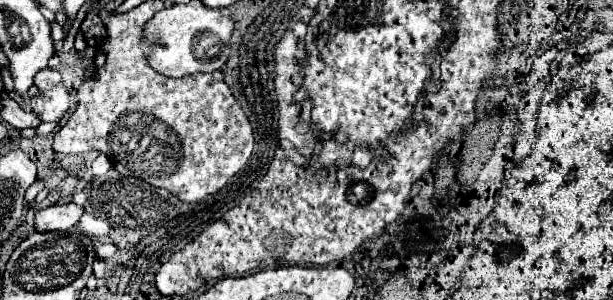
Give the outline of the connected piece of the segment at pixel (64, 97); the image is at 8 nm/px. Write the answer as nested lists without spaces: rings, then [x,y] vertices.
[[[63,85],[51,91],[39,91],[31,97],[31,111],[35,111],[43,121],[59,121],[69,109],[69,91]]]

